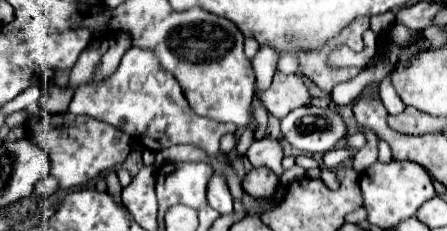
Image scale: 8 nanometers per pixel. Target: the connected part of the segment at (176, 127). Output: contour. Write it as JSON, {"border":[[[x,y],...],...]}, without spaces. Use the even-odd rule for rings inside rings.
{"border":[[[130,48],[110,78],[98,82],[96,86],[86,84],[78,88],[68,110],[108,122],[136,138],[152,152],[170,148],[174,144],[192,144],[202,148],[210,158],[220,158],[224,164],[230,164],[228,154],[220,150],[220,138],[228,132],[234,132],[236,126],[198,116],[184,98],[176,78],[156,64],[156,56],[152,56],[152,52]]]}

